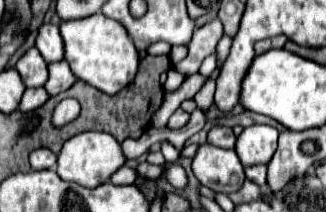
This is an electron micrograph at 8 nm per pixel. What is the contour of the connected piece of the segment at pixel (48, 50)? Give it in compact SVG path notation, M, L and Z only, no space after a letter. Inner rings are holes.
M43 23L39 27L35 47L39 49L39 53L47 63L63 59L63 39L59 35L59 27L53 23Z

